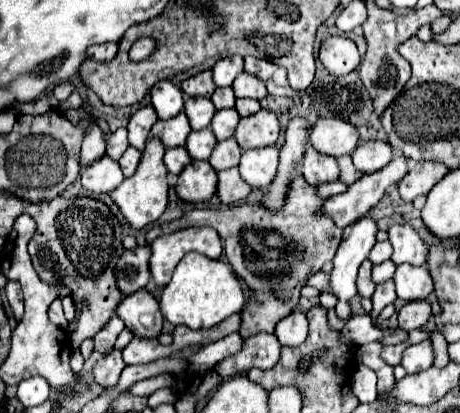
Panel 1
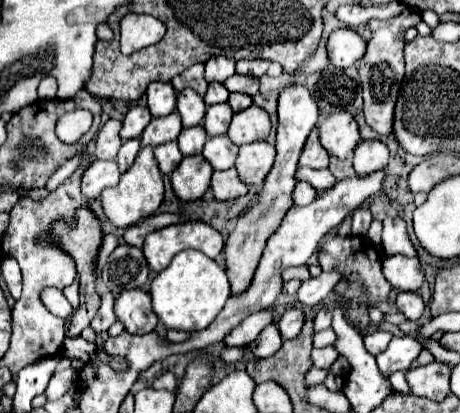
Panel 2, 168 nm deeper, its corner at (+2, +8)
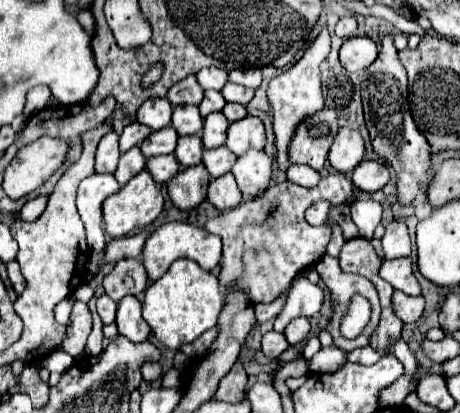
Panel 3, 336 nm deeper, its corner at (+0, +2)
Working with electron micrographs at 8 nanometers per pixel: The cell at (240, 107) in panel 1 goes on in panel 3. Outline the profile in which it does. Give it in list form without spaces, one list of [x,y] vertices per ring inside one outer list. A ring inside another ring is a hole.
[[[227,104],[227,106],[223,108],[223,114],[225,114],[225,118],[227,118],[229,122],[237,122],[237,120],[241,120],[241,118],[247,116],[247,110],[245,110],[245,106],[241,106],[241,104]]]

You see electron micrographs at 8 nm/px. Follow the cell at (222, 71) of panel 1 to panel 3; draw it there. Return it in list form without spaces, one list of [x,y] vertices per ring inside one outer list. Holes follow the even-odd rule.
[[[201,68],[195,78],[203,90],[221,90],[227,84],[227,72],[221,68]]]

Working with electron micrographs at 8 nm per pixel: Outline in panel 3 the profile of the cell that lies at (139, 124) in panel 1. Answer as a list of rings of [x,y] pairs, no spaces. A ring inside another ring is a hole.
[[[131,122],[129,126],[125,126],[125,130],[123,130],[123,134],[121,134],[121,138],[119,138],[119,148],[121,148],[121,152],[127,152],[129,148],[133,148],[133,146],[139,146],[147,136],[149,136],[149,128],[147,126],[143,126],[143,124],[139,124],[139,122]]]

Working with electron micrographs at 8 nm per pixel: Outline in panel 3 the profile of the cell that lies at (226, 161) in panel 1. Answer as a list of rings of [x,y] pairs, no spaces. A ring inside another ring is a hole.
[[[219,146],[215,150],[205,150],[203,152],[203,164],[209,170],[211,178],[219,178],[223,174],[227,174],[231,170],[231,166],[235,164],[237,156],[231,154],[231,150],[227,150],[227,146]]]

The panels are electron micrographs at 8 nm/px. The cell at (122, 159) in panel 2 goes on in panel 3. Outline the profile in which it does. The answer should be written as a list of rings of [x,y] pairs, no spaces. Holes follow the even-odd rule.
[[[131,148],[125,154],[121,154],[119,158],[119,166],[115,170],[115,178],[117,182],[123,186],[125,182],[129,182],[135,174],[139,174],[145,168],[145,156],[141,154],[139,148]]]

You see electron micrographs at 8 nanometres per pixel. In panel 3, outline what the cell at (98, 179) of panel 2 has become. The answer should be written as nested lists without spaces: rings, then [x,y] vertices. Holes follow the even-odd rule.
[[[93,174],[79,184],[77,208],[87,232],[87,246],[91,252],[101,252],[105,246],[105,232],[101,220],[101,204],[107,196],[115,194],[119,184],[113,174]]]

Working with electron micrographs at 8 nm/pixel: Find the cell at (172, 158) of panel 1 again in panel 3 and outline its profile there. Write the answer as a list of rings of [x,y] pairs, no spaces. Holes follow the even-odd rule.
[[[169,154],[169,156],[159,156],[159,158],[149,158],[145,168],[147,168],[147,172],[151,174],[151,178],[153,178],[157,184],[169,182],[169,180],[181,170],[181,166],[179,166],[179,162],[175,160],[173,154]]]

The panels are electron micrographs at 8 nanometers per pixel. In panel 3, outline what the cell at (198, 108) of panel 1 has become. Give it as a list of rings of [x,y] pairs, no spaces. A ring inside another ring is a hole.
[[[175,106],[173,108],[173,128],[179,136],[201,134],[203,118],[197,106]]]

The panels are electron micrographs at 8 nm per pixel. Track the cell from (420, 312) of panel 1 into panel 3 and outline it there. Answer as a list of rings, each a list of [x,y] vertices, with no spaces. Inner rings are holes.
[[[393,292],[393,310],[395,310],[397,318],[401,318],[405,324],[417,322],[423,314],[423,306],[425,306],[423,296],[413,298],[403,292]]]

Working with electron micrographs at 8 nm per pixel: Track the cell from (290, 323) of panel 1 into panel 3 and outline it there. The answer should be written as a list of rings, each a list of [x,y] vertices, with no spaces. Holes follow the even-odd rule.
[[[295,318],[291,320],[291,324],[285,328],[285,338],[289,340],[289,344],[299,344],[303,342],[311,332],[311,320],[309,318]]]

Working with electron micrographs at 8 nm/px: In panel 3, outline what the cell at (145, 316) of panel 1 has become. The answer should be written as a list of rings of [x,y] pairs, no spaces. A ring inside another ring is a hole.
[[[127,296],[117,306],[117,328],[119,334],[127,336],[131,342],[147,340],[151,328],[141,316],[141,302],[135,296]]]

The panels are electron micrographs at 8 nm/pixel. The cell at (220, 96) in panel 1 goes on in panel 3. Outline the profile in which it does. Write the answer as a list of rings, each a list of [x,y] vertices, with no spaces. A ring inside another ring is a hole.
[[[207,90],[203,102],[199,104],[199,110],[201,110],[201,116],[205,118],[211,112],[221,112],[223,106],[225,106],[225,98],[215,90]]]

